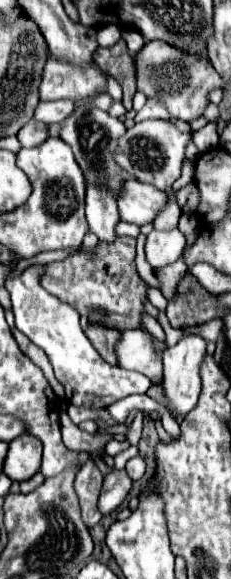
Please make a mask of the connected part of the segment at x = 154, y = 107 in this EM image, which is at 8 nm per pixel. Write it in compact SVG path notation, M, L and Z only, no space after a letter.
M149 98L147 104L137 112L135 120L147 120L147 118L163 118L163 120L177 120L175 116L169 114L169 110L165 108L161 98Z

